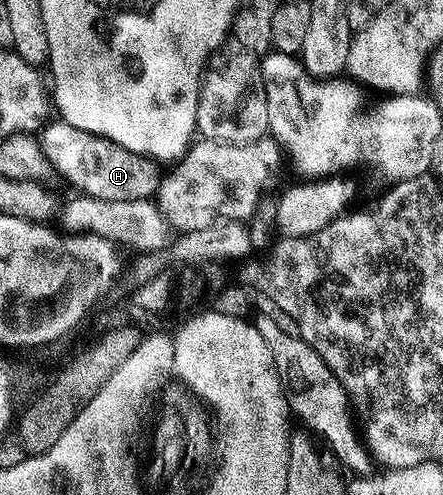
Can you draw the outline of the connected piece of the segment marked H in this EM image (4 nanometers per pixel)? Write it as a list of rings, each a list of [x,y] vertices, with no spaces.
[[[60,121],[50,123],[46,124],[45,132],[47,131],[52,143],[48,142],[44,146],[43,152],[56,172],[62,169],[63,163],[59,163],[59,159],[55,159],[55,155],[63,155],[63,159],[67,159],[67,155],[71,155],[71,159],[75,159],[75,155],[83,155],[83,159],[87,159],[87,163],[83,163],[83,167],[87,167],[87,175],[91,175],[91,179],[95,179],[95,187],[85,188],[82,194],[103,199],[106,202],[133,201],[154,196],[153,193],[156,194],[159,191],[160,164],[150,155],[138,155],[113,141],[103,139],[100,135],[94,135],[85,129],[77,129],[67,123]]]

